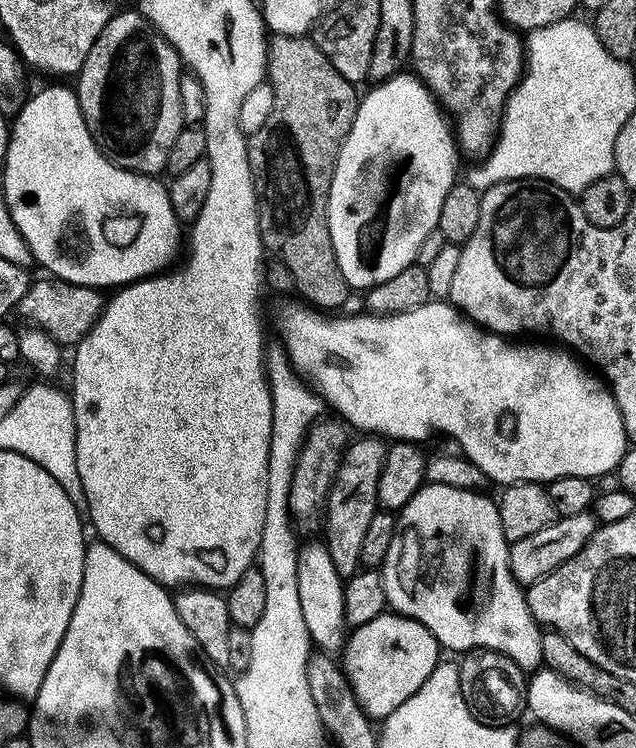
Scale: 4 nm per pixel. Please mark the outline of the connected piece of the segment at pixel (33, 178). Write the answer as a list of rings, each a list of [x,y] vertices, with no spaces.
[[[52,84],[49,88],[42,89],[41,92],[33,91],[29,95],[28,100],[22,106],[22,110],[11,121],[8,153],[2,162],[2,168],[4,168],[2,194],[8,203],[10,218],[18,230],[18,234],[22,236],[29,251],[32,252],[33,261],[37,265],[40,263],[48,271],[45,273],[49,277],[97,290],[105,290],[104,288],[116,290],[125,284],[132,284],[136,280],[145,280],[147,276],[154,276],[165,271],[177,259],[176,251],[179,248],[181,251],[182,232],[180,236],[180,228],[182,228],[182,224],[174,214],[174,206],[170,206],[170,194],[167,187],[163,183],[160,185],[156,181],[159,179],[155,175],[131,172],[125,168],[120,168],[114,161],[105,156],[104,151],[96,145],[90,130],[86,126],[80,103],[71,87],[63,88],[60,84]]]

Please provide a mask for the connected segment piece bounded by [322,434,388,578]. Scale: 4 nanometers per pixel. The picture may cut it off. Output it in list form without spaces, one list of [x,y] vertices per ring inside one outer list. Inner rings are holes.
[[[364,434],[359,438],[361,440],[353,439],[344,450],[322,521],[322,540],[327,544],[330,558],[334,558],[334,566],[341,578],[356,575],[361,567],[362,542],[370,527],[370,520],[378,510],[378,478],[388,454],[388,448],[381,437]]]

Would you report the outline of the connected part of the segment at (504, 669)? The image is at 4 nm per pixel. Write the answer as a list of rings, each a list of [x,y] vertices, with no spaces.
[[[473,650],[463,653],[459,661],[460,692],[466,698],[468,709],[476,720],[481,720],[491,728],[508,728],[526,708],[526,688],[520,679],[520,668],[508,656],[487,650]]]

